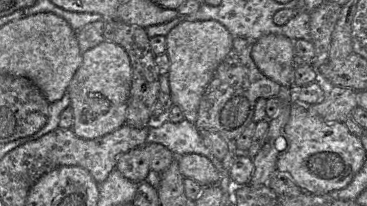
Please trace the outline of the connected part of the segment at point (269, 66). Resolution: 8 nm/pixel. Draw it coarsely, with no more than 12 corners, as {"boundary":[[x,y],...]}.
{"boundary":[[281,34],[254,42],[252,59],[280,86],[295,86],[294,40]]}

